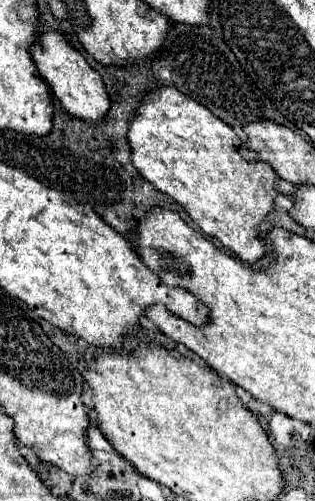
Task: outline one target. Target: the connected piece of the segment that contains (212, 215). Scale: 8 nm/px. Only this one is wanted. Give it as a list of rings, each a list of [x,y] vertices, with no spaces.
[[[167,86],[151,92],[143,100],[143,120],[131,122],[127,138],[133,152],[133,166],[159,192],[177,200],[207,236],[219,240],[245,264],[255,264],[259,258],[265,256],[267,248],[259,238],[259,224],[275,210],[279,176],[273,174],[273,168],[269,164],[247,162],[239,156],[241,140],[231,126],[227,126],[199,102],[181,94],[177,88]]]

